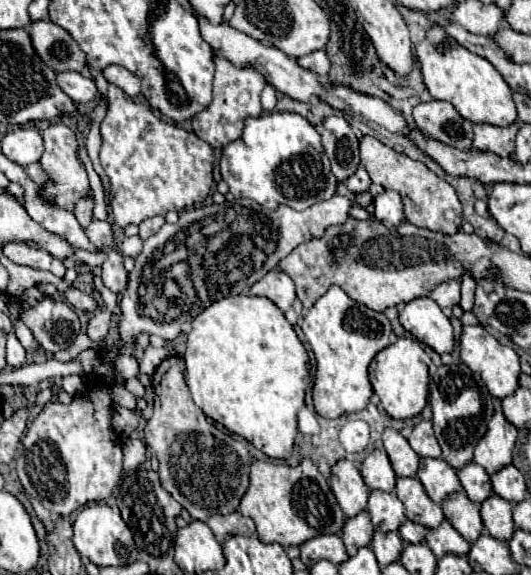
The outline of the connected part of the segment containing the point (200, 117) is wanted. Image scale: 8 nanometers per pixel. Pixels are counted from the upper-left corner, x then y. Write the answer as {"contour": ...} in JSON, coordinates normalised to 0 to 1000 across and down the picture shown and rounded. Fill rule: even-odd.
{"contour":[[[405,96],[405,144],[401,144],[401,176],[397,183],[371,197],[360,207],[363,228],[386,242],[397,256],[412,259],[424,256],[427,249],[450,242],[450,231],[458,224],[458,214],[465,203],[488,203],[495,197],[492,186],[492,158],[499,151],[499,134],[480,123],[476,117],[465,120],[446,120],[439,117],[439,110],[431,110],[427,103],[416,103],[412,96]]]}

